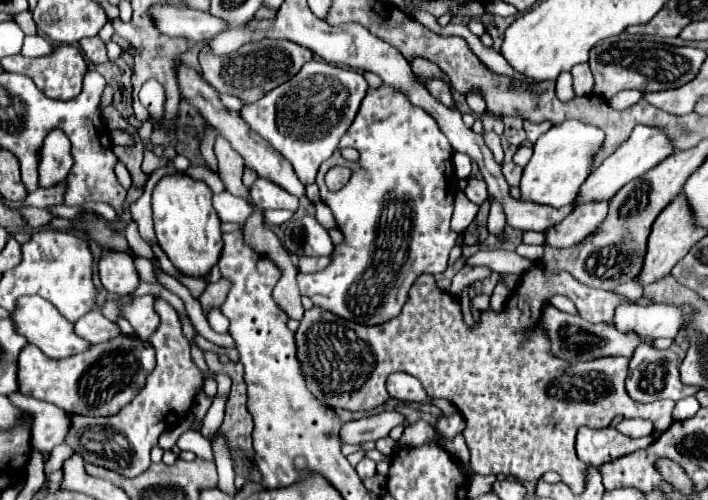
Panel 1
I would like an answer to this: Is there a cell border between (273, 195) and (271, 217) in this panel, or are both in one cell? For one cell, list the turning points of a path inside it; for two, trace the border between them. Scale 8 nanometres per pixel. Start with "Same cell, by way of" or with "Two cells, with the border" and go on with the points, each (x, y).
Two cells, with the border (264, 211), (275, 209), (286, 209), (287, 211), (295, 211)

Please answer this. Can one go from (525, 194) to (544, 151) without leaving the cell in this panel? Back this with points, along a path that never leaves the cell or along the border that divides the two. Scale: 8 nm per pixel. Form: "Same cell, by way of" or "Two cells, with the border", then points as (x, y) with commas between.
Same cell, by way of (527, 184)

